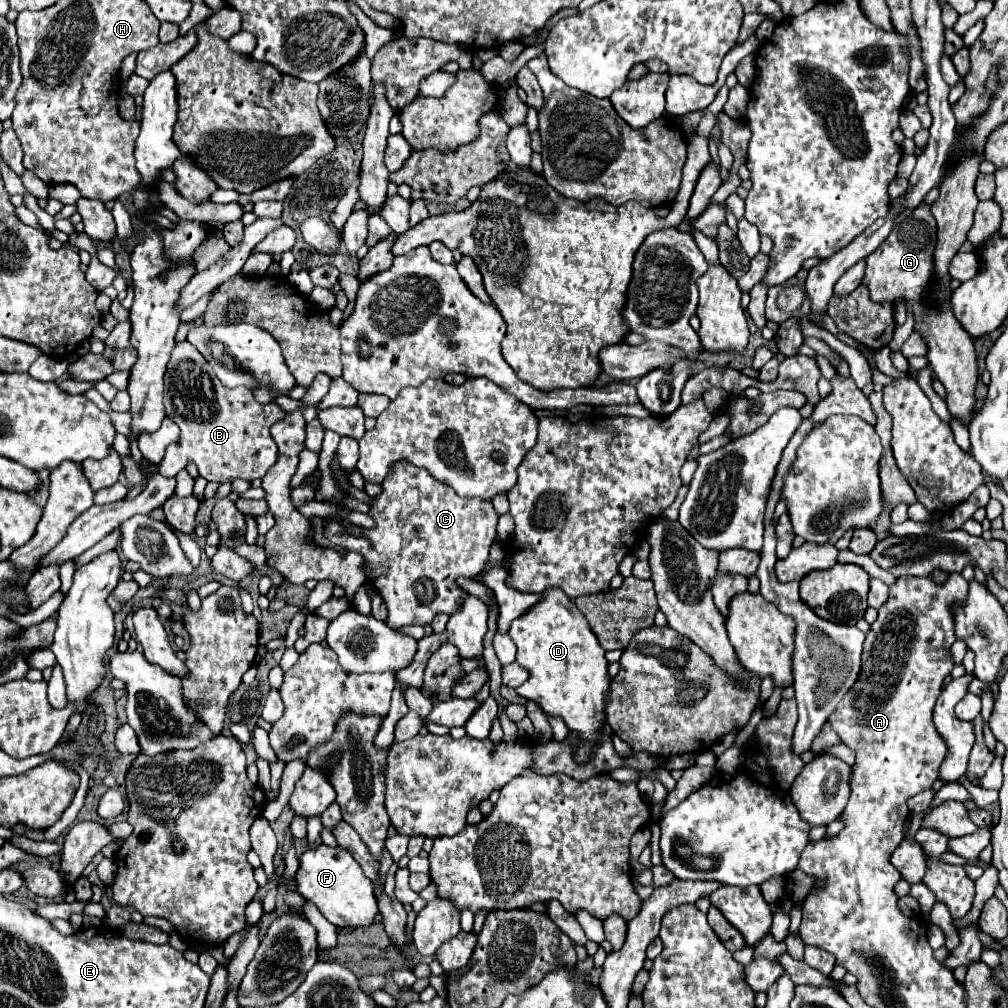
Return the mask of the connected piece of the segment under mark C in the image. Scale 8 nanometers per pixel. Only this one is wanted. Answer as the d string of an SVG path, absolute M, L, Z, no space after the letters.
M405 459L393 463L389 477L383 481L383 491L369 507L369 515L375 519L373 529L361 529L361 535L347 535L345 525L329 519L325 523L325 537L331 545L341 545L347 551L361 553L365 559L365 575L387 603L387 623L395 629L403 625L425 625L431 623L437 613L451 615L457 609L465 591L455 583L455 579L475 577L483 571L489 559L489 547L497 535L499 519L491 501L459 497L453 487L435 479L427 469L415 467Z

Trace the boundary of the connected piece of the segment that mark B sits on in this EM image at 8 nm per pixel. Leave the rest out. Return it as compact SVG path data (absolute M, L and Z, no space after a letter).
M189 341L177 343L171 353L171 361L165 373L165 411L179 425L179 429L183 429L181 439L173 447L169 447L165 459L159 463L161 467L159 473L165 477L175 477L191 459L197 463L199 475L205 477L207 481L225 483L235 477L253 481L253 479L261 479L269 471L269 467L273 467L273 463L277 461L277 445L269 429L273 423L285 419L287 413L277 403L263 405L255 401L253 393L245 391L245 387L237 387L237 389L223 387L223 383L213 375L213 369L205 361L205 357Z

